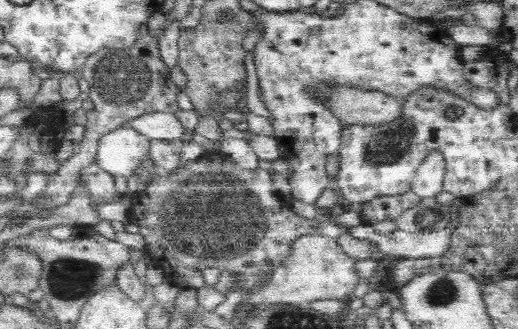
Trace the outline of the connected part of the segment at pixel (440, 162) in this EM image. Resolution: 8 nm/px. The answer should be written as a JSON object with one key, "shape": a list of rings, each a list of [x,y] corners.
{"shape":[[[433,150],[417,168],[411,191],[421,199],[437,197],[441,192],[444,192],[445,174],[443,155],[438,150]]]}

